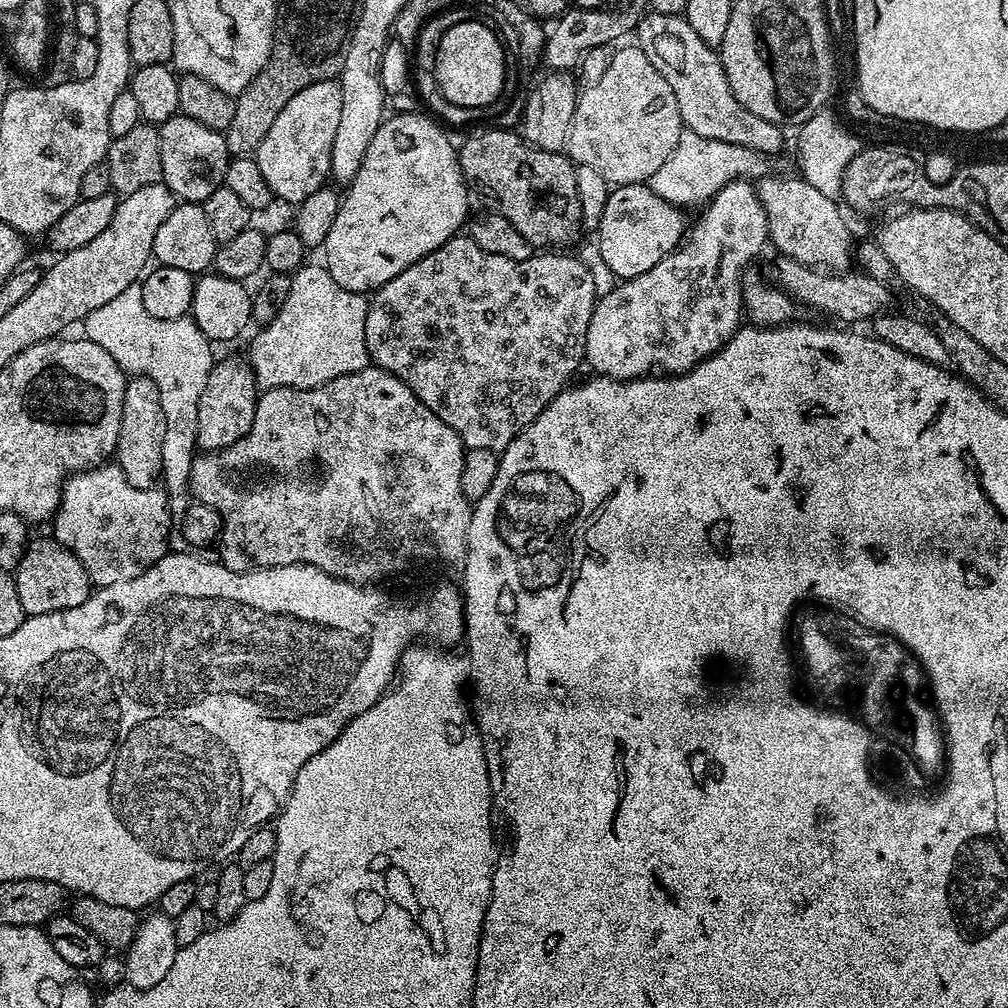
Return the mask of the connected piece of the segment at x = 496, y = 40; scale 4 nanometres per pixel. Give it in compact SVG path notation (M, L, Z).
M480 18L458 22L458 26L450 26L446 34L442 34L440 45L436 51L436 78L442 94L455 106L472 107L484 110L495 102L503 90L504 80L504 51L505 45L495 27L486 25Z

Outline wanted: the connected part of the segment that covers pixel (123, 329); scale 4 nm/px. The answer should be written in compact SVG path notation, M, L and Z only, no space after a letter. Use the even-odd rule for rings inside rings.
M138 284L92 311L84 321L85 337L100 346L130 376L150 378L159 390L166 431L162 438L161 481L168 495L168 509L173 521L186 516L194 503L191 493L193 462L196 457L198 403L216 361L212 342L202 334L190 316L182 319L158 319L147 313Z

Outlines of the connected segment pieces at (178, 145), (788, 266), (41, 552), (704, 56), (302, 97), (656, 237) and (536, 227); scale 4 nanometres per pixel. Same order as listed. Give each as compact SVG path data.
M183 114L172 116L165 124L159 125L159 129L164 175L162 182L175 194L177 201L199 204L210 198L214 190L224 187L230 159L225 133L202 126L202 122L194 122L194 118Z
M780 256L777 261L775 287L781 288L797 305L809 304L812 308L837 316L840 319L837 321L864 319L867 321L881 315L882 310L891 305L888 304L892 300L891 290L886 285L879 284L872 277L875 275L865 274L860 270L826 272L806 266L802 262L794 262L789 256Z
M55 538L47 539L33 539L29 543L26 554L22 554L22 562L18 562L14 573L18 586L18 599L22 602L25 616L50 614L54 610L70 610L70 606L82 606L82 602L86 602L86 598L94 591L92 579L88 577L88 571L84 569L80 559L65 544L58 543Z
M646 14L634 33L638 46L650 58L654 70L666 78L674 98L678 102L680 123L687 131L702 134L702 138L714 138L718 142L730 142L751 152L759 152L765 158L784 144L784 136L777 125L766 122L750 110L746 110L734 98L730 82L726 82L726 70L722 66L717 49L702 42L688 25L684 16L657 16Z
M336 80L313 82L286 102L282 114L270 126L270 134L262 138L254 153L258 170L262 170L262 178L266 178L266 186L270 186L277 201L299 206L314 190L325 187L332 171L330 156L341 115L342 90Z
M621 184L613 187L608 193L604 217L600 219L598 235L600 235L600 260L620 280L629 280L638 274L646 274L650 266L658 266L662 258L666 258L679 248L686 236L684 216L677 205L658 198L651 188L644 184Z
M490 126L476 132L458 148L460 169L465 181L484 196L492 199L491 207L500 211L537 249L548 250L551 244L568 244L582 232L582 202L578 202L577 165L564 152L547 152L534 148L519 131Z

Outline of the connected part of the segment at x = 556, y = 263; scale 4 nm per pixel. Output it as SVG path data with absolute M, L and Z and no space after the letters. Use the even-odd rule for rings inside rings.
M457 234L450 237L438 250L423 256L414 266L402 270L402 274L390 278L390 282L375 289L373 296L376 297L371 297L366 314L369 361L375 367L397 376L406 386L410 386L410 390L423 404L430 406L430 410L434 410L434 414L438 414L438 418L442 418L442 422L446 422L450 430L459 434L465 449L477 448L503 453L504 448L510 446L512 439L526 426L530 426L530 422L534 422L534 418L538 418L538 414L542 414L542 410L550 406L553 398L564 391L571 381L568 379L575 374L576 367L585 363L586 330L590 326L590 318L598 299L596 280L582 261L575 260L572 256L548 255L552 254L534 254L528 260L501 258L499 254L490 254L482 250L482 246L478 246L478 242L474 242L471 236Z

